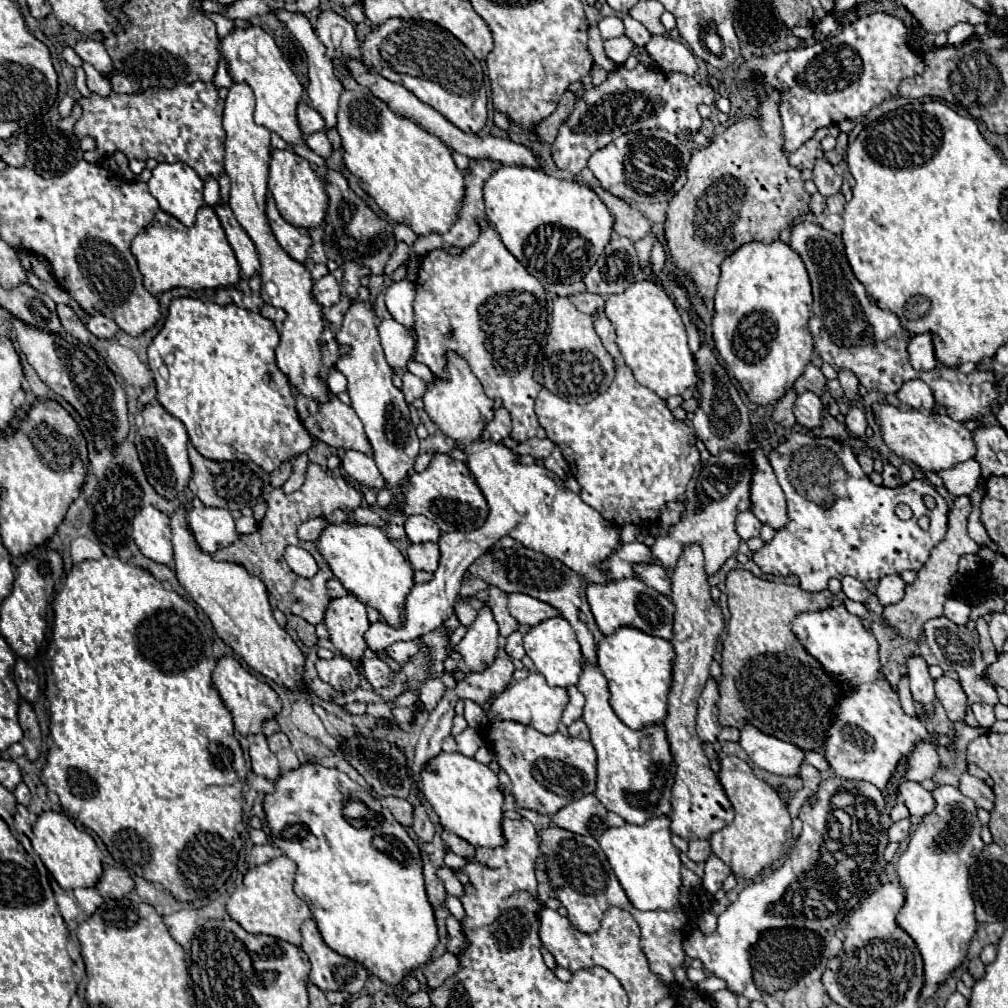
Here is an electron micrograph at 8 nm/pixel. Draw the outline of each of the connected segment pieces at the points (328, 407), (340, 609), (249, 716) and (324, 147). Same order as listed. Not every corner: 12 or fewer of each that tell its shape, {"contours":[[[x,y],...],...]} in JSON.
{"contours":[[[298,392],[296,408],[312,436],[332,448],[372,456],[360,418],[336,394]],[[354,596],[332,598],[324,624],[350,660],[366,650],[366,606]],[[222,656],[212,682],[242,736],[282,708],[264,680]],[[324,130],[310,134],[306,146],[322,158],[330,158],[330,146]]]}

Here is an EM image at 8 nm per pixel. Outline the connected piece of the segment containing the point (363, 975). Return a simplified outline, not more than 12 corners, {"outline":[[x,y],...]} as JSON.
{"outline":[[312,918],[302,924],[310,980],[322,992],[362,992],[368,970],[328,948]]}

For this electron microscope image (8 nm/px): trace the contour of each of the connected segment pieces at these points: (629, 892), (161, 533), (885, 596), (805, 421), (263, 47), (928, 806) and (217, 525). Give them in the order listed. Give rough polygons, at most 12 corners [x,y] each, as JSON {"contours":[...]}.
{"contours":[[[670,818],[600,836],[638,910],[678,904],[680,850]],[[144,506],[132,522],[140,552],[172,562],[170,516]],[[884,576],[876,596],[888,606],[902,600],[904,586],[900,576]],[[814,392],[796,398],[794,416],[806,428],[820,426],[822,402]],[[260,26],[220,38],[236,84],[256,96],[256,124],[302,144],[302,84]],[[900,782],[898,796],[910,816],[934,808],[932,794],[918,782]],[[192,508],[188,528],[202,552],[238,540],[224,508]]]}

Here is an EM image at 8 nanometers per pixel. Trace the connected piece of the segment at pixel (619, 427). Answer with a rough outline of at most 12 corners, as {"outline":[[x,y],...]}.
{"outline":[[624,362],[584,406],[536,416],[580,498],[656,524],[700,462],[694,428]]}

